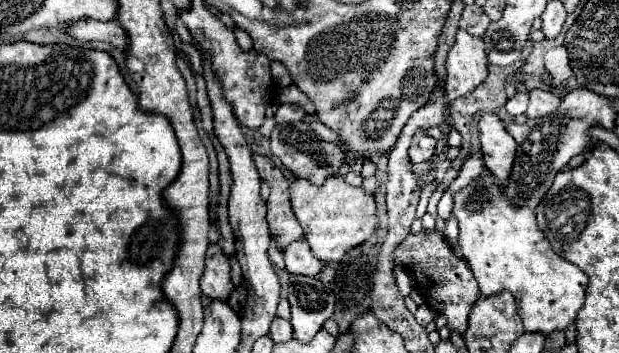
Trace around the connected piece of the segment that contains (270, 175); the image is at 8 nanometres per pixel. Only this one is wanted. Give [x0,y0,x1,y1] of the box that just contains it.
[255,154,303,252]

